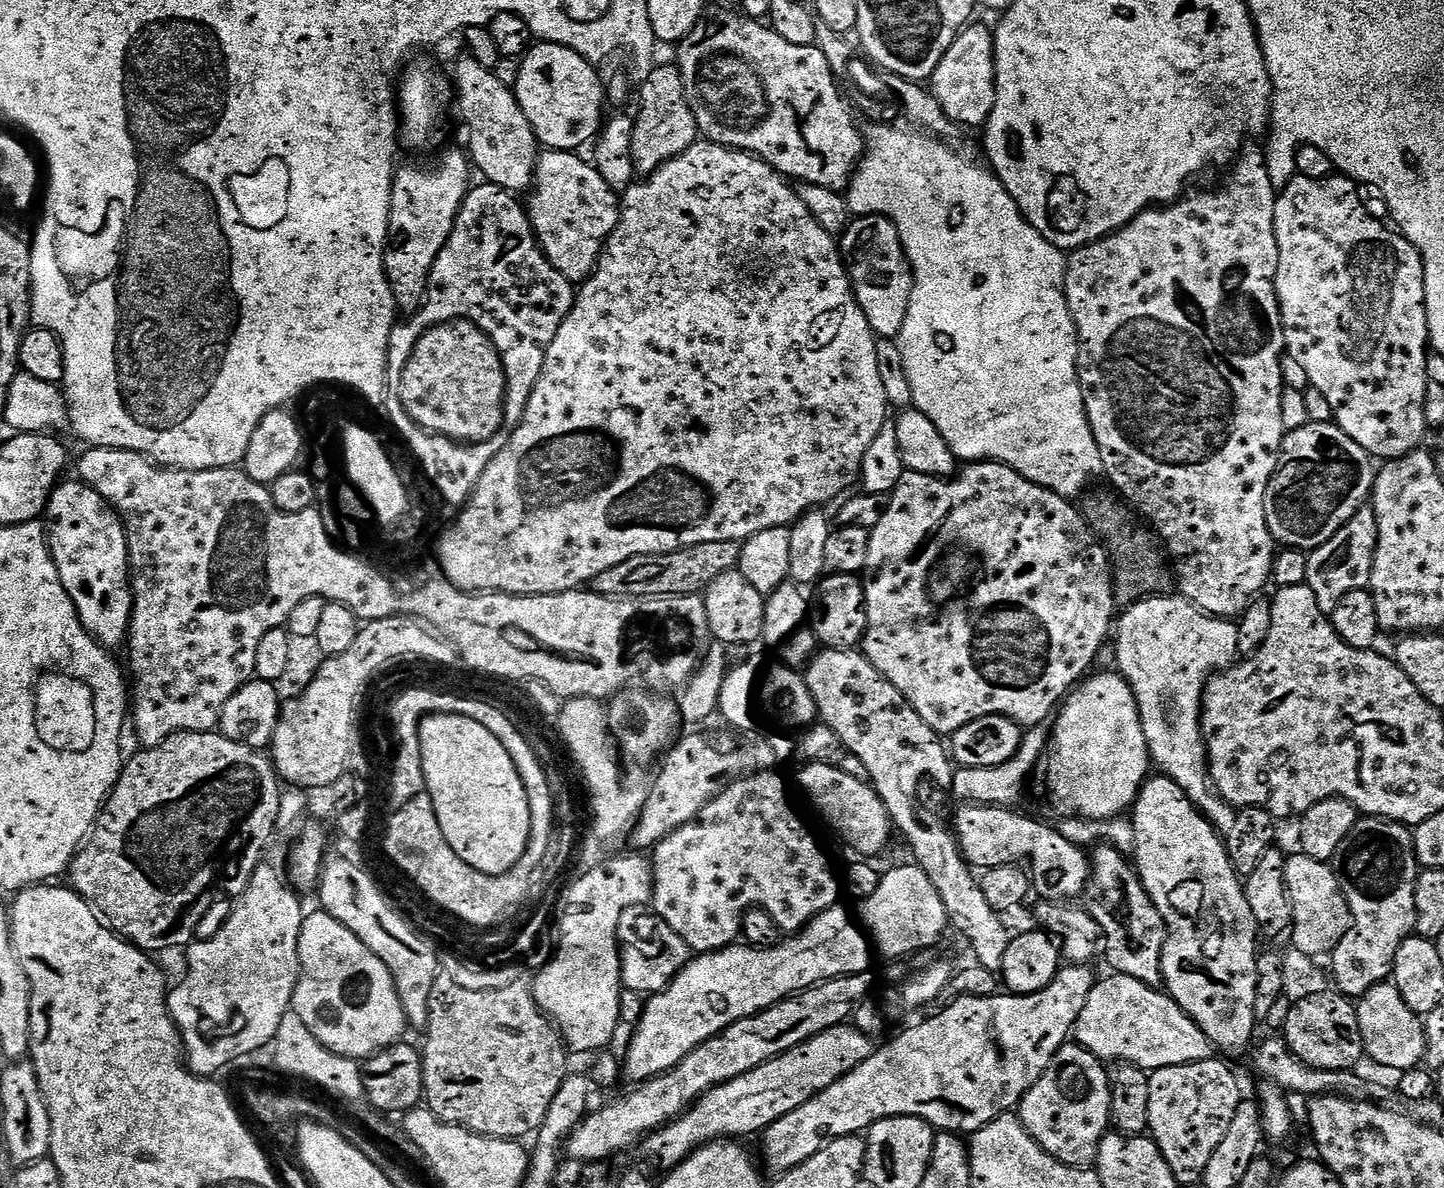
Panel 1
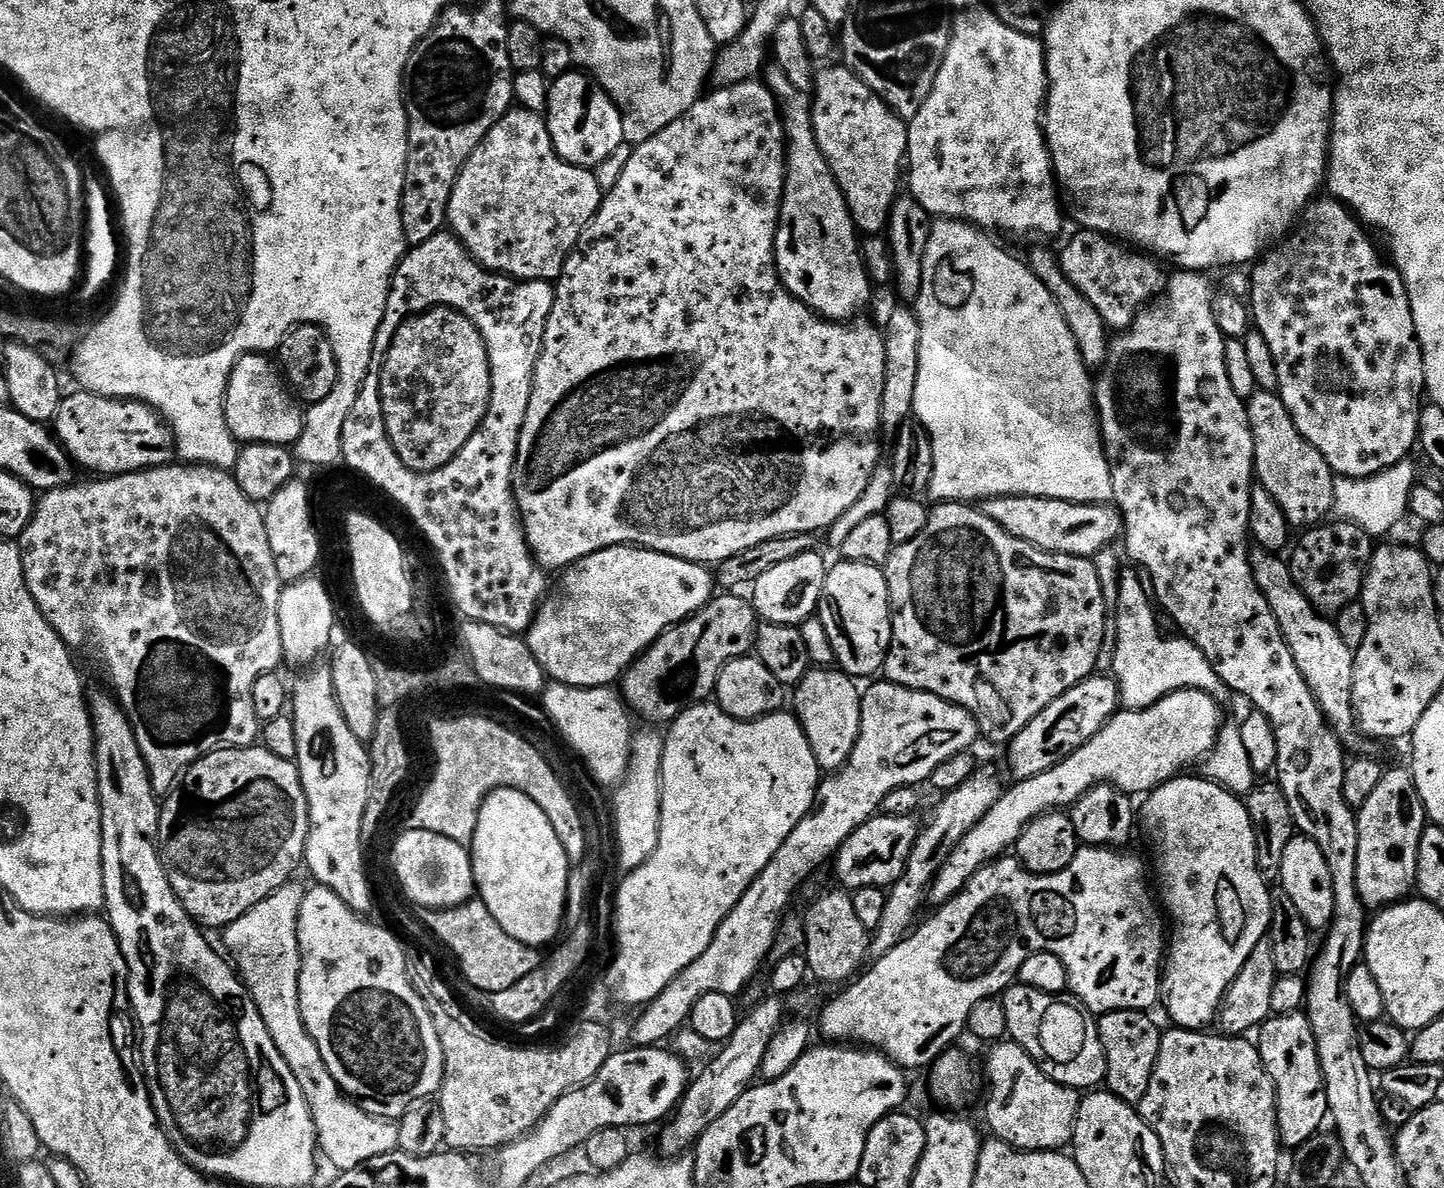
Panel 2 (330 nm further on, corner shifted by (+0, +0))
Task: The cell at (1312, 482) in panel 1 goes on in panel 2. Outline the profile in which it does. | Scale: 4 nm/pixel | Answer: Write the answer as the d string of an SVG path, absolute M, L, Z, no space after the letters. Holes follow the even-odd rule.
M1257 390L1246 401L1248 421L1254 438L1255 479L1282 506L1289 524L1296 530L1311 530L1333 515L1337 477L1321 452L1294 426L1294 418L1275 392Z

